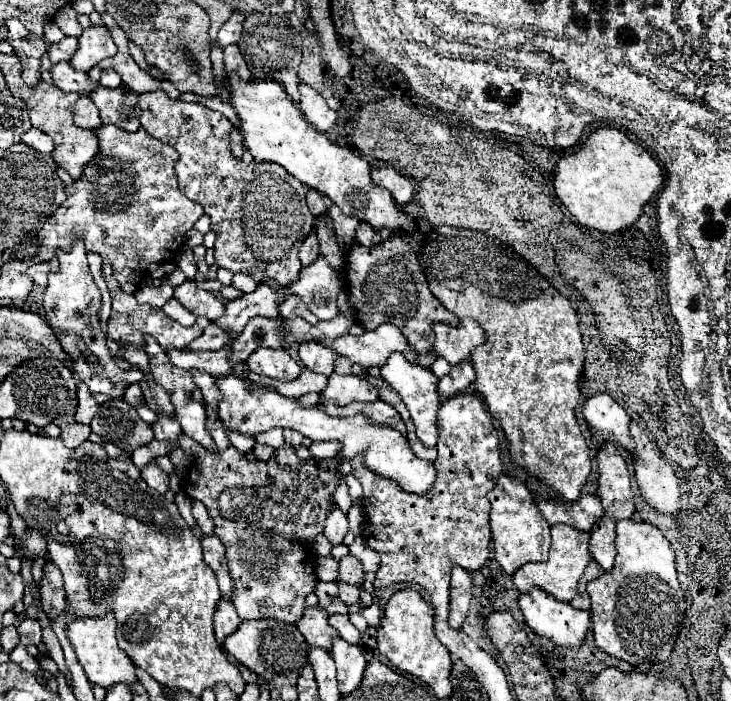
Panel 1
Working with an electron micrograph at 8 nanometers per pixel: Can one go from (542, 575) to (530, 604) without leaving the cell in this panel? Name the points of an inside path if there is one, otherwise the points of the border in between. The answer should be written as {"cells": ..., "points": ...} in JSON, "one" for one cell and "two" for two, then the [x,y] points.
{"cells":"two","points":[[521,594],[530,593],[531,589],[538,587],[559,601],[569,602]]}

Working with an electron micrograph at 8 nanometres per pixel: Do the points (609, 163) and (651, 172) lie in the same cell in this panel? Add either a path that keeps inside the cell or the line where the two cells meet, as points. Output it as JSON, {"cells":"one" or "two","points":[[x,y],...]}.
{"cells":"one","points":[[630,176]]}

